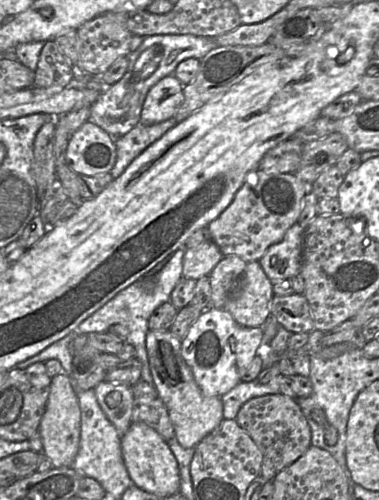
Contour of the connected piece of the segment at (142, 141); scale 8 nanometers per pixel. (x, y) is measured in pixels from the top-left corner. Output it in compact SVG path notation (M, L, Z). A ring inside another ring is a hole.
M173 118L153 125L138 124L124 136L116 138L117 158L110 171L113 179L118 178L147 147L177 124Z

